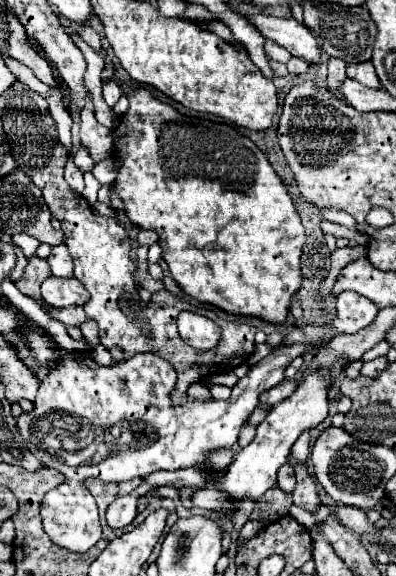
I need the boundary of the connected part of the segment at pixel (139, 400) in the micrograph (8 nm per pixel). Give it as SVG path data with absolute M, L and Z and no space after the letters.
M346 290L338 294L338 312L332 322L324 326L304 324L306 340L296 344L282 342L238 380L228 400L188 400L180 408L174 408L170 402L176 378L174 368L156 354L136 354L108 368L98 366L84 352L66 354L44 376L34 410L18 418L18 428L28 450L40 458L46 468L54 468L66 478L64 484L42 498L40 518L44 532L60 548L88 552L100 540L100 520L96 504L86 506L84 502L84 498L90 498L84 486L86 478L100 478L104 482L144 478L156 470L198 466L212 450L232 448L232 444L238 442L244 420L258 406L258 396L284 380L284 370L294 358L310 350L318 352L338 334L354 334L366 328L376 314L378 308L374 302Z

